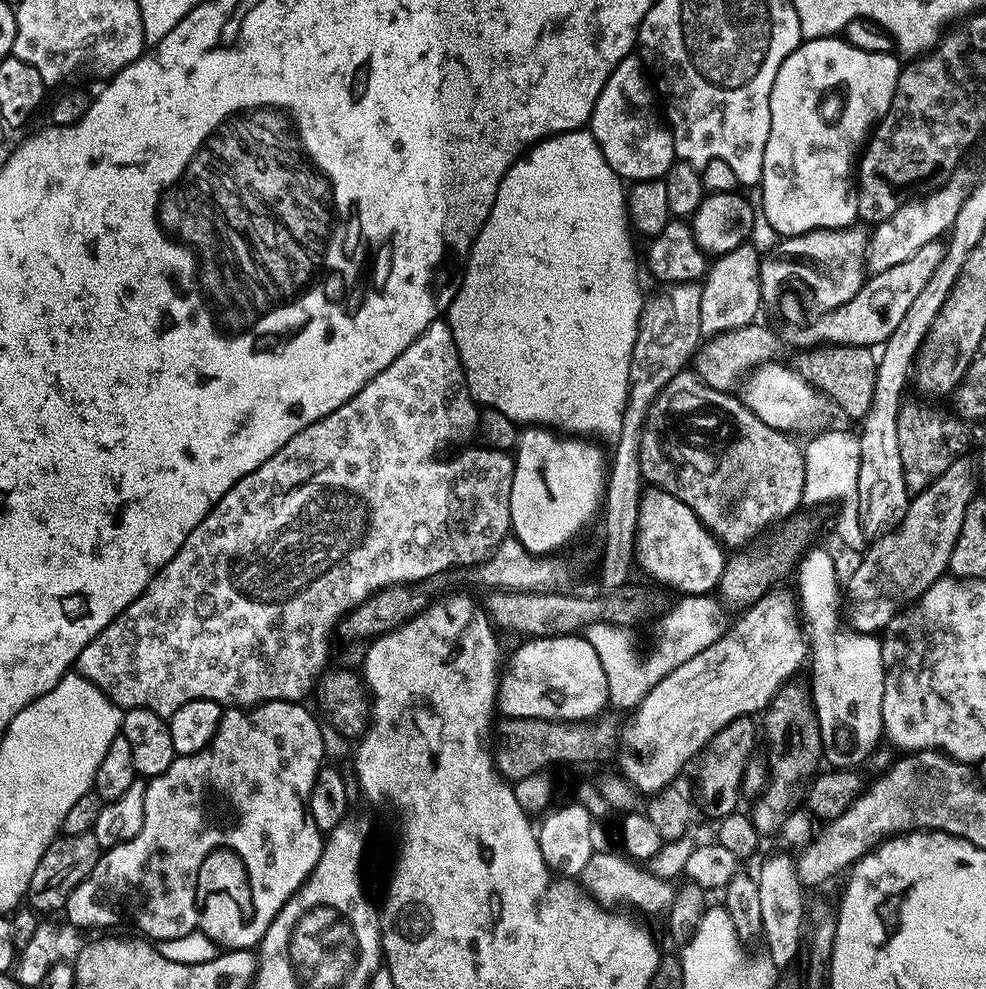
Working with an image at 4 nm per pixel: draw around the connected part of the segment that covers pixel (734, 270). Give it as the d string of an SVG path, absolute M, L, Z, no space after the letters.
M751 243L730 250L725 256L715 257L702 281L702 310L700 311L700 335L704 338L720 336L723 332L738 330L757 319L760 303L761 253L752 249Z

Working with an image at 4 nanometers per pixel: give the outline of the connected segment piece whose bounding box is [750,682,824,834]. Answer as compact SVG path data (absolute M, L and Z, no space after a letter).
M789 682L776 691L776 697L768 705L762 719L763 735L765 732L772 743L772 781L769 782L768 789L761 794L760 801L750 808L750 815L761 834L776 834L781 831L788 814L793 811L792 791L795 790L796 783L803 776L811 777L821 767L819 764L822 764L824 743L820 737L811 695L805 689L803 692L796 682Z

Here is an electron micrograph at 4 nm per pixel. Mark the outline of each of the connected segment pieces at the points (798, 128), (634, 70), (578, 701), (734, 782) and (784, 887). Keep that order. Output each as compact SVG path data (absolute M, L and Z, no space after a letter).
M831 35L820 36L817 40L804 40L784 59L782 66L778 66L778 78L774 78L774 90L770 90L770 138L766 138L766 154L762 154L762 178L758 185L761 204L759 207L762 209L763 223L765 220L777 232L777 237L797 236L798 234L818 231L820 228L851 228L857 223L857 189L854 187L853 172L874 125L880 117L886 114L886 110L890 110L890 102L894 98L894 90L902 67L901 61L896 61L894 57L892 52L858 50L858 46L848 43L843 38Z
M639 55L622 58L610 74L592 111L590 131L621 181L659 180L677 161L671 127L662 119L657 93Z
M583 635L575 636L547 636L546 638L528 638L524 644L512 657L507 657L506 667L503 669L498 689L498 708L503 715L508 718L534 718L535 720L563 720L565 722L592 722L601 715L600 712L605 707L609 707L608 683L606 682L606 670L602 670L602 658L598 658L598 650L594 650L592 643Z
M739 716L734 718L734 722L730 722L722 730L718 730L718 734L714 734L714 738L710 741L704 751L698 757L698 765L700 764L700 773L696 776L696 792L700 795L698 798L699 811L705 812L708 816L713 816L713 821L719 820L726 814L737 811L740 800L740 783L744 780L744 771L748 768L748 763L752 760L752 751L756 748L756 732L758 736L758 724L752 716Z
M778 854L770 857L756 876L761 899L763 943L771 962L778 968L788 967L802 950L802 939L806 924L806 899L804 887L797 876L795 859Z

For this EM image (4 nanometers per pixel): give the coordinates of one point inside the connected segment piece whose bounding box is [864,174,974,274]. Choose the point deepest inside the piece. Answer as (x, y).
(892, 241)

